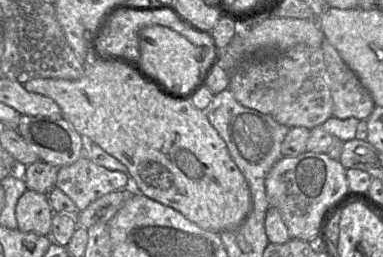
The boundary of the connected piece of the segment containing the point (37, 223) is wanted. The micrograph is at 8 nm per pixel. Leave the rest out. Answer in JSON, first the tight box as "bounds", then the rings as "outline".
{"bounds":[16,190,53,236],"outline":[[[26,190],[16,205],[17,229],[24,233],[50,236],[53,214],[47,194]]]}

